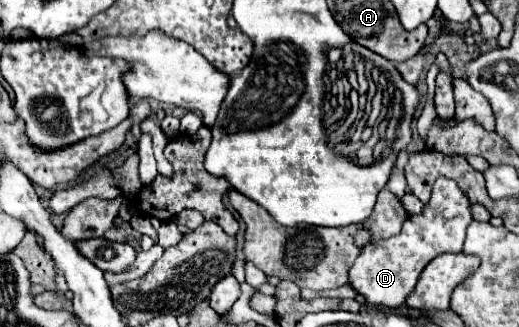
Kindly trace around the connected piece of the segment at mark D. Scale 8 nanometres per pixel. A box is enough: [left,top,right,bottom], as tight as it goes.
[349,177,473,309]

